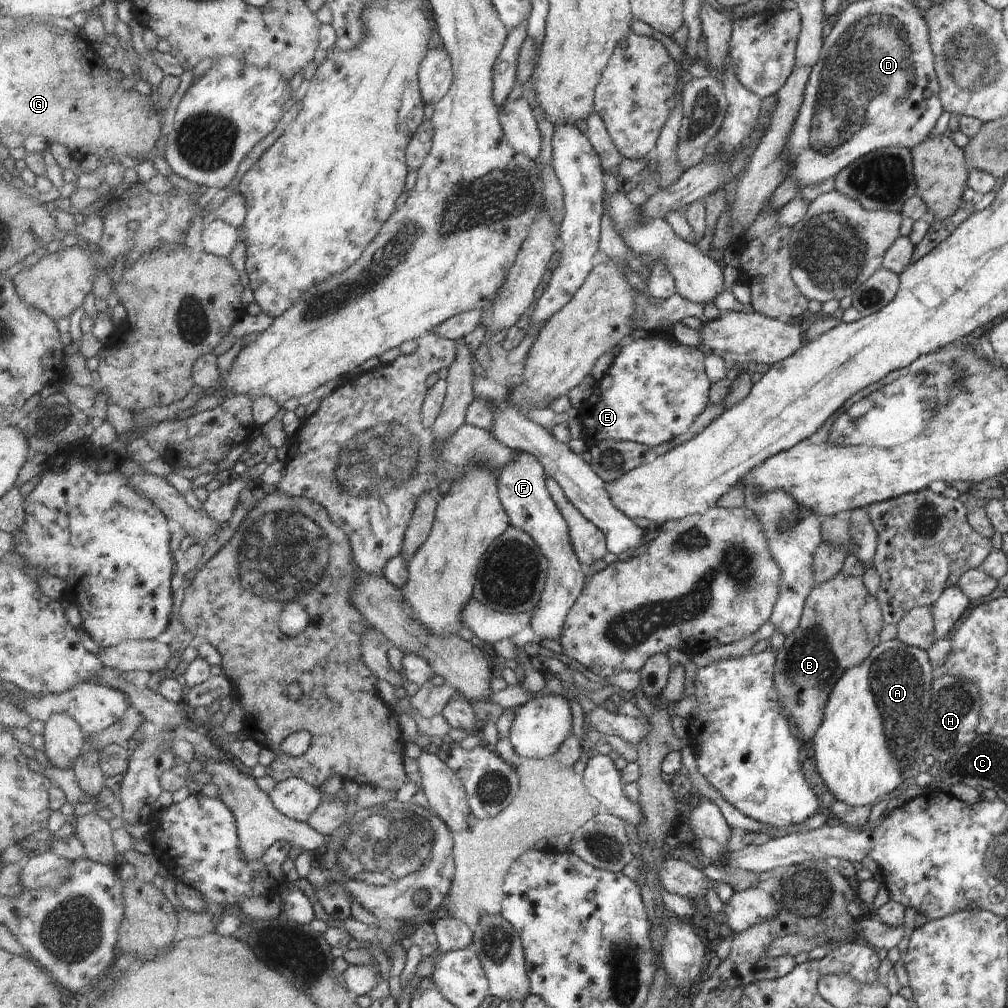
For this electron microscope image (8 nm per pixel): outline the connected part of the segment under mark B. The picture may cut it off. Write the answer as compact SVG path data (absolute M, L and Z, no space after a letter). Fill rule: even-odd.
M837 572L833 578L814 586L804 603L803 616L800 618L797 629L785 636L783 646L777 651L774 674L777 695L785 704L786 713L800 727L801 738L805 738L805 741L811 740L821 725L823 706L837 678L847 668L857 666L859 662L865 660L869 650L882 642L879 640L879 630L883 626L879 606L865 591L865 586L859 577L854 578Z

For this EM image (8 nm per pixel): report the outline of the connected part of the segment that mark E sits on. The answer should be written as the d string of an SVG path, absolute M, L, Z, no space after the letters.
M670 331L634 335L622 345L609 374L597 382L595 398L581 404L585 440L634 441L653 447L688 433L712 402L705 358L699 349L677 342Z

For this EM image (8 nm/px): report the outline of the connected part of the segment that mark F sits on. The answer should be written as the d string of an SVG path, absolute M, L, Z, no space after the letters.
M520 452L516 461L505 466L505 472L501 472L498 478L501 503L508 512L511 526L526 531L534 542L539 544L539 550L549 560L549 571L545 591L541 601L533 611L531 627L539 638L553 638L559 641L561 632L565 627L565 618L568 618L569 610L577 603L577 598L584 594L585 568L581 566L576 551L573 550L570 529L567 520L555 506L549 490L545 485L548 476L543 464L533 454Z

